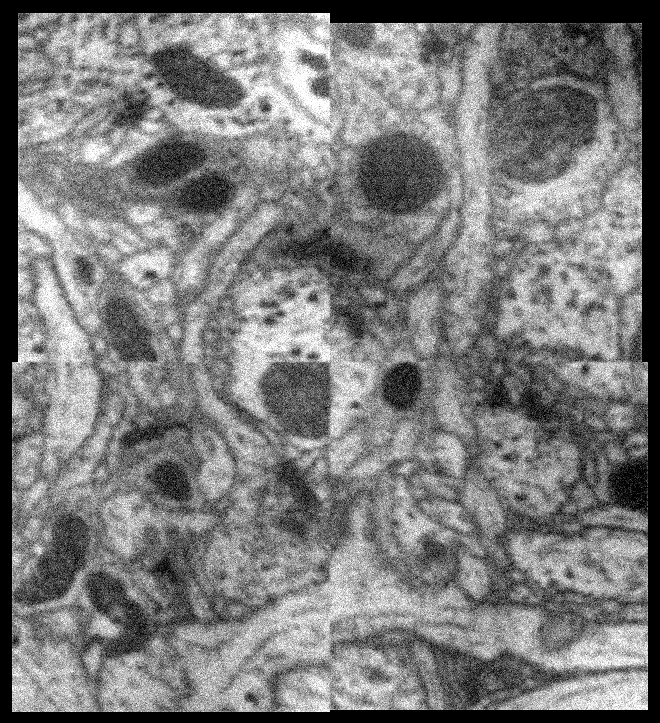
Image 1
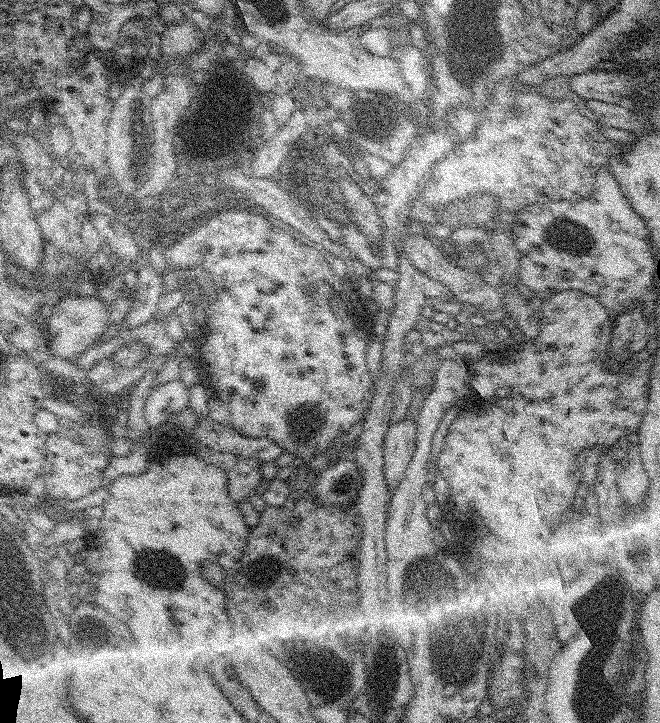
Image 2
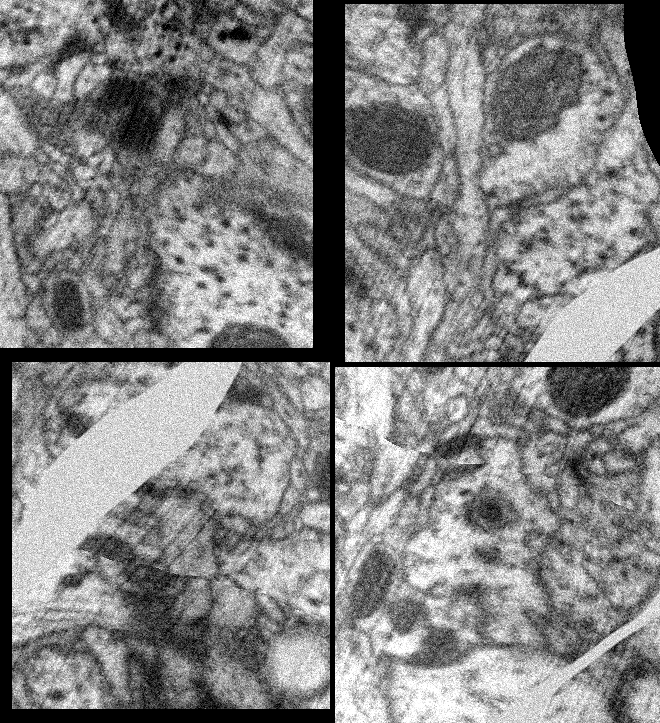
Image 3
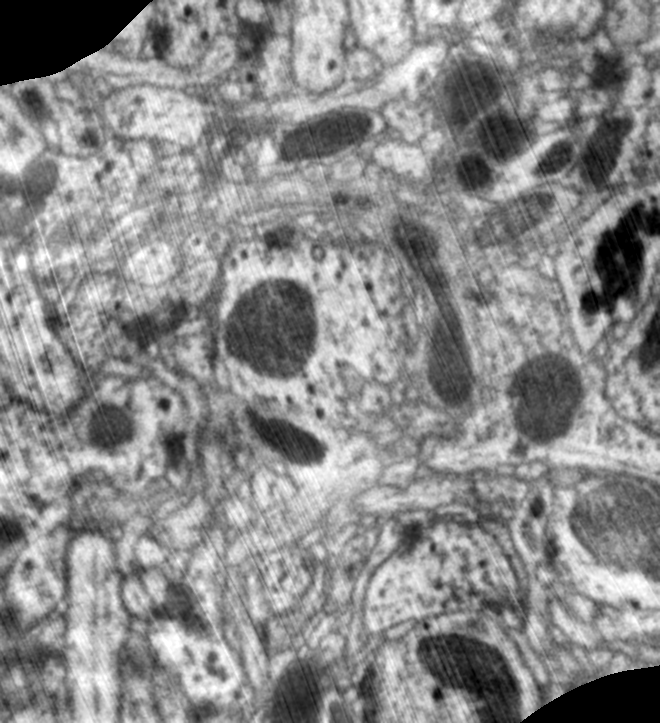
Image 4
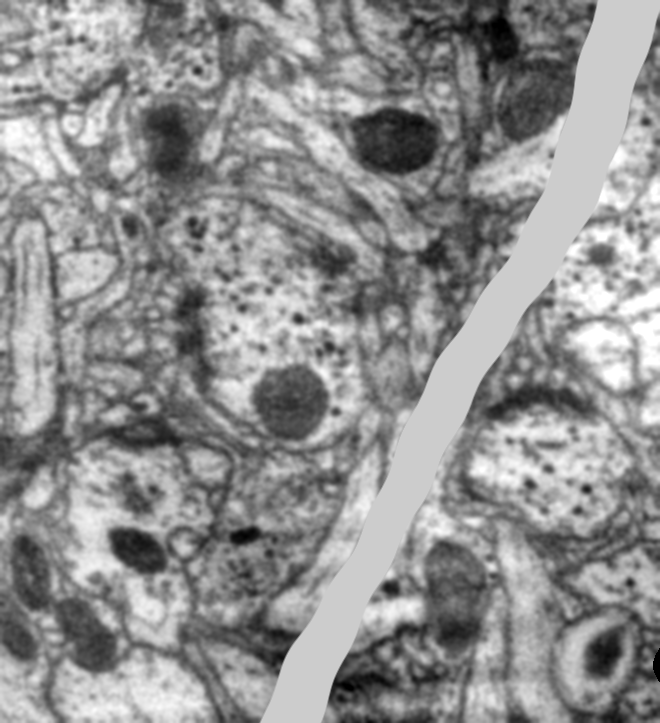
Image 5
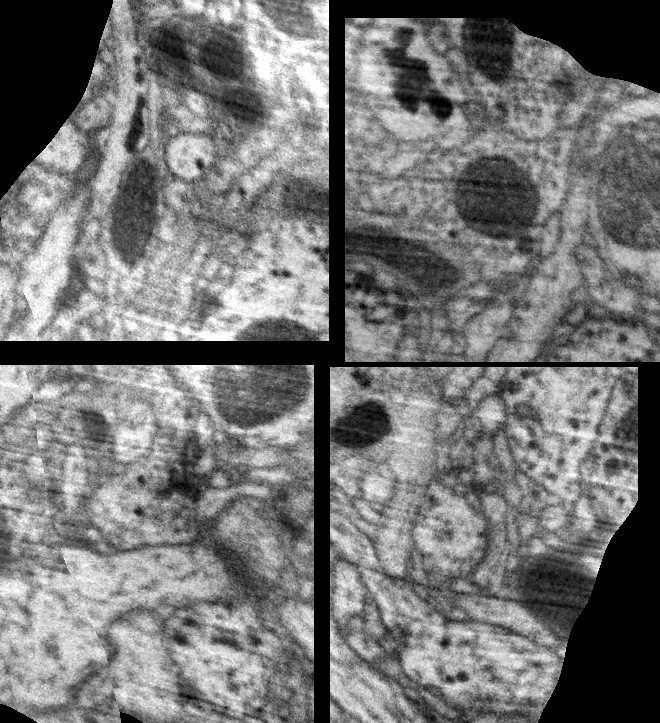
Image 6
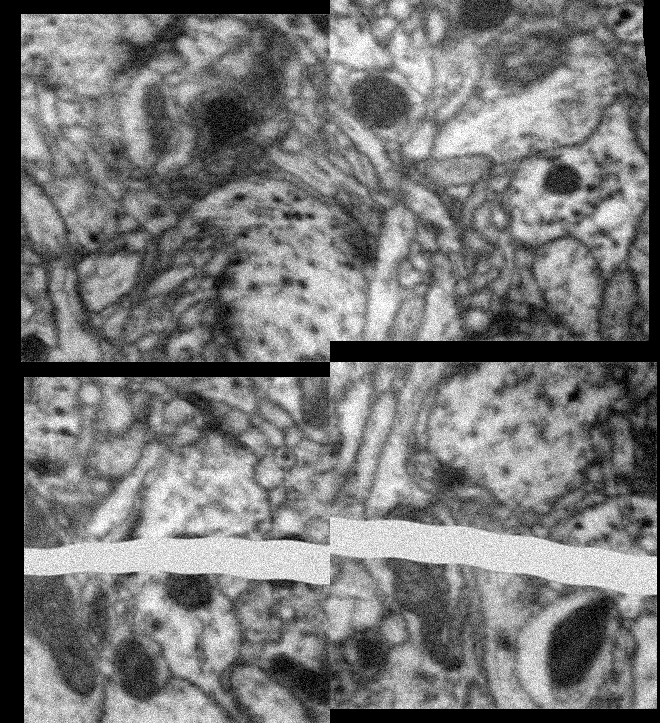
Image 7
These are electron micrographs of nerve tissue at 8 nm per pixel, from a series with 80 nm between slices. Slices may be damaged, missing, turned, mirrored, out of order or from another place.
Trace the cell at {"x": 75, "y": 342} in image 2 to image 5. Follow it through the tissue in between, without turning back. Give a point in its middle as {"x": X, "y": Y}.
{"x": 79, "y": 274}

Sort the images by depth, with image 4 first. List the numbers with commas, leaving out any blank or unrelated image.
4, 6, 1, 3, 5, 7, 2

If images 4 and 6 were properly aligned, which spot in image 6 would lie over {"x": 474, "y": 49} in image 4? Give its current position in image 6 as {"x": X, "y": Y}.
{"x": 142, "y": 21}

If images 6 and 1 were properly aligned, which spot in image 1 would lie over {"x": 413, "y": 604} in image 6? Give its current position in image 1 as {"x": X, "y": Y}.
{"x": 525, "y": 535}

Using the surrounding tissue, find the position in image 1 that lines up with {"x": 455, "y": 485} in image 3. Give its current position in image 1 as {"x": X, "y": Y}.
{"x": 138, "y": 447}

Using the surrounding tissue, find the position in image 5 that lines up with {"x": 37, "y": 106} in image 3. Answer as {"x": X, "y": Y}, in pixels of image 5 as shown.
{"x": 68, "y": 140}

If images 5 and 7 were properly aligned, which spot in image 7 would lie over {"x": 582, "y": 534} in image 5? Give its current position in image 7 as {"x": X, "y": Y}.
{"x": 547, "y": 488}

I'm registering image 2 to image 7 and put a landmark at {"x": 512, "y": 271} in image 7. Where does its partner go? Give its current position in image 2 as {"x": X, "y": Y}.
{"x": 510, "y": 317}

